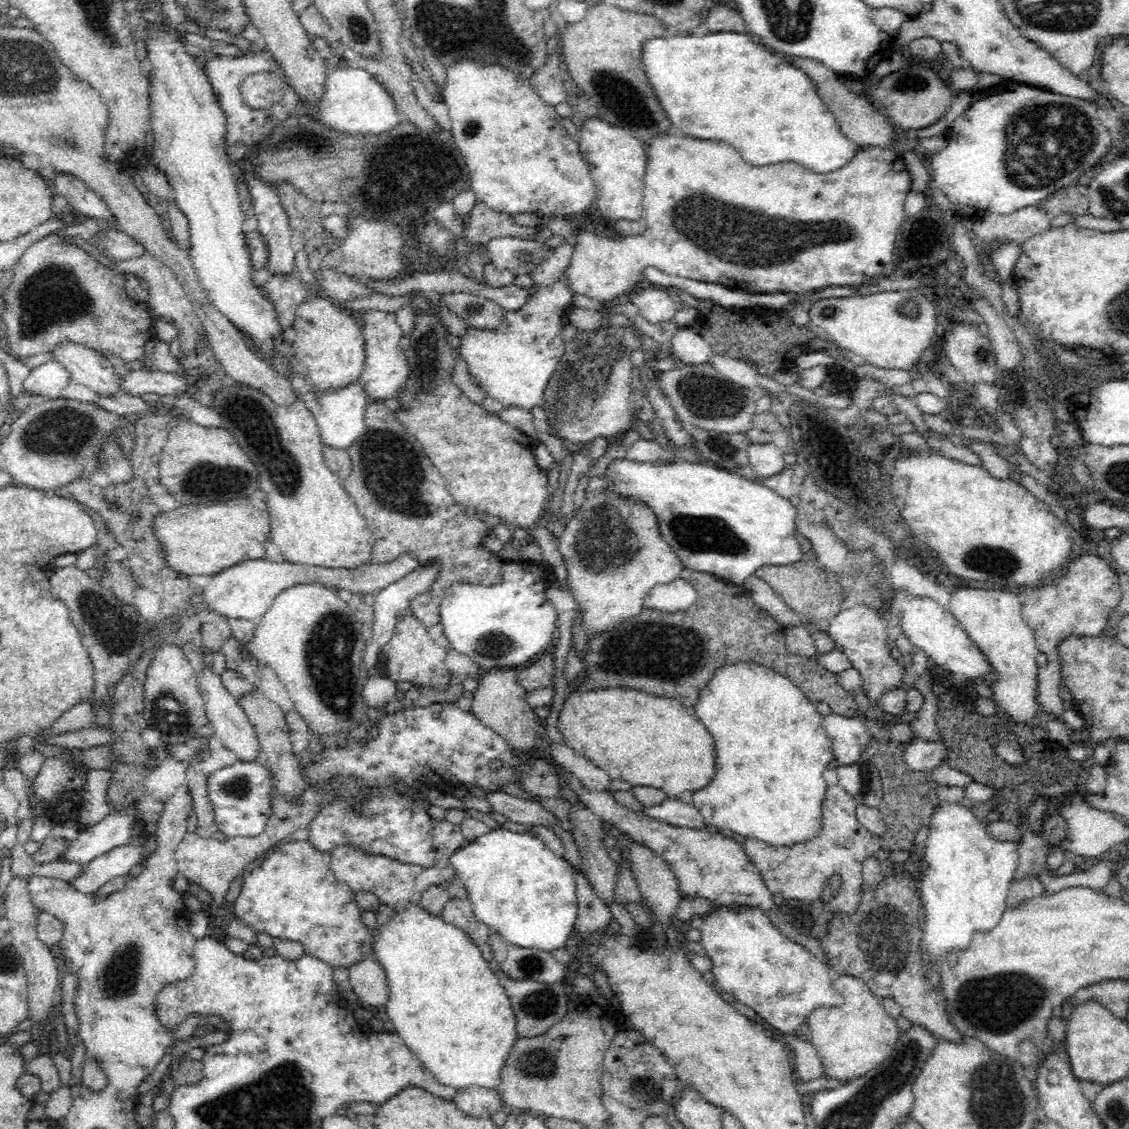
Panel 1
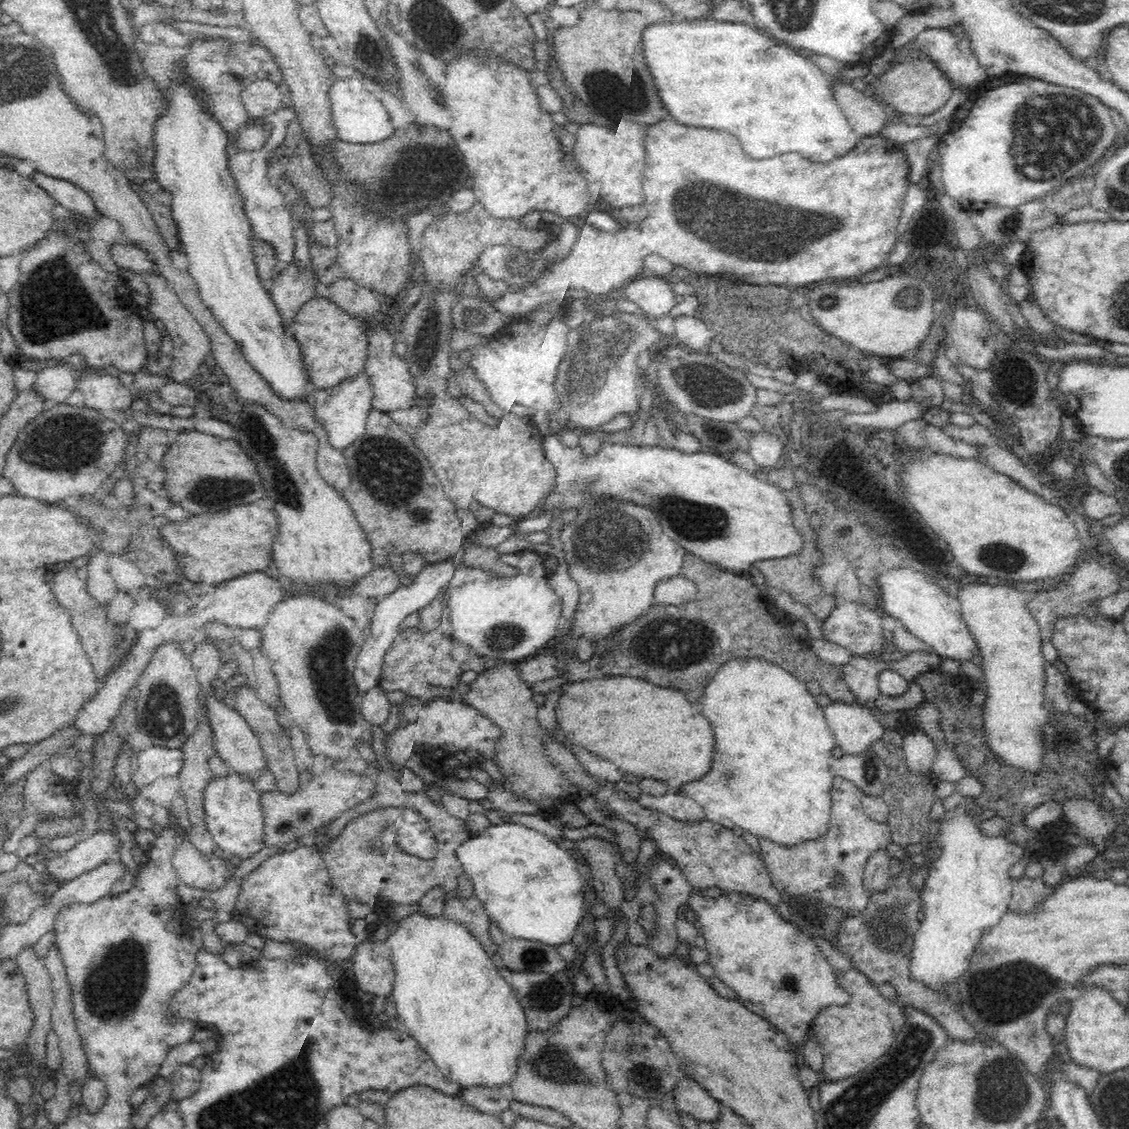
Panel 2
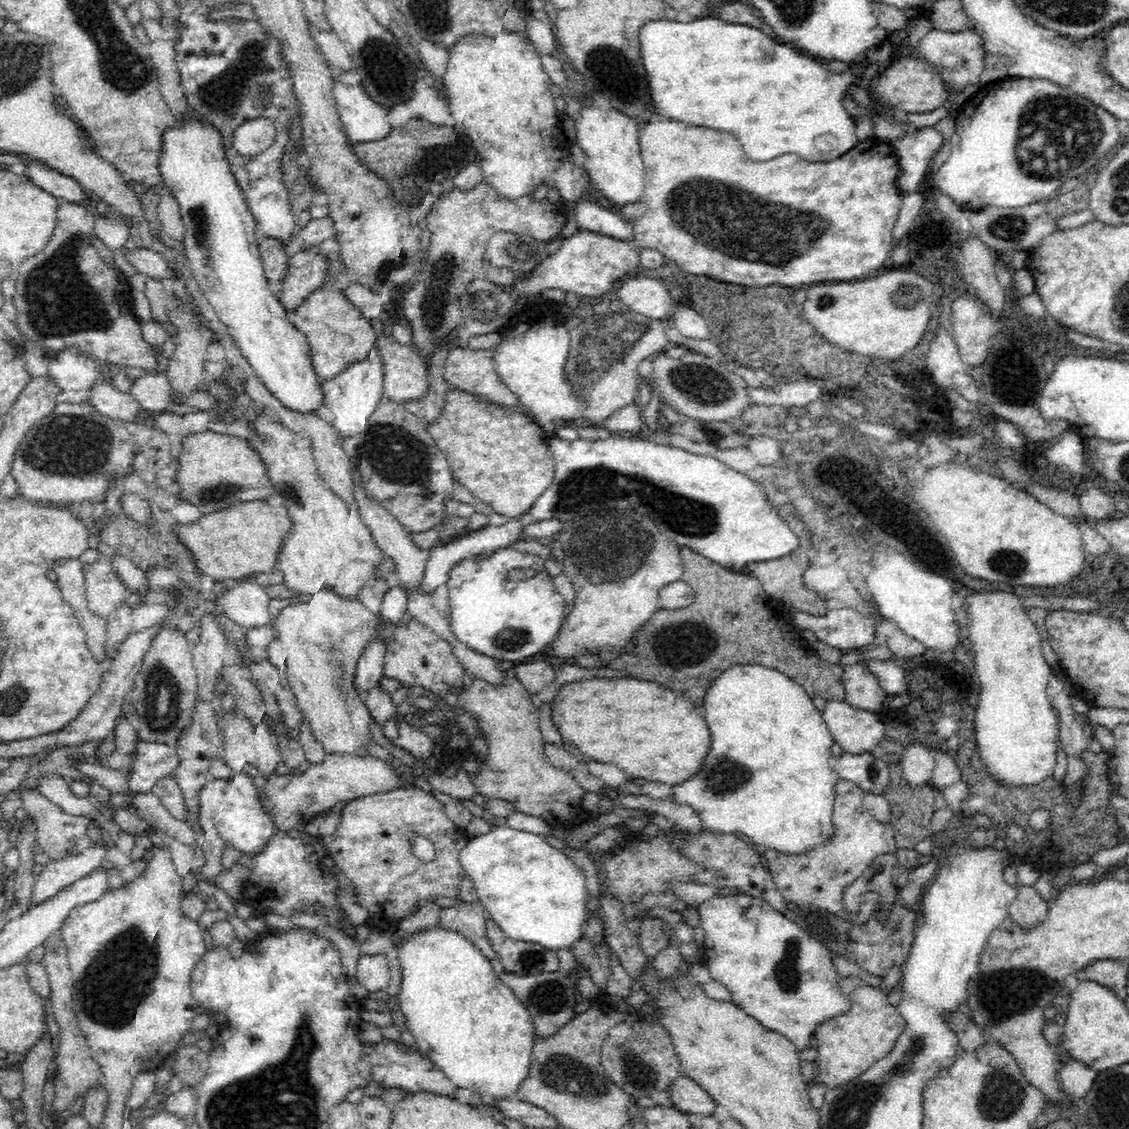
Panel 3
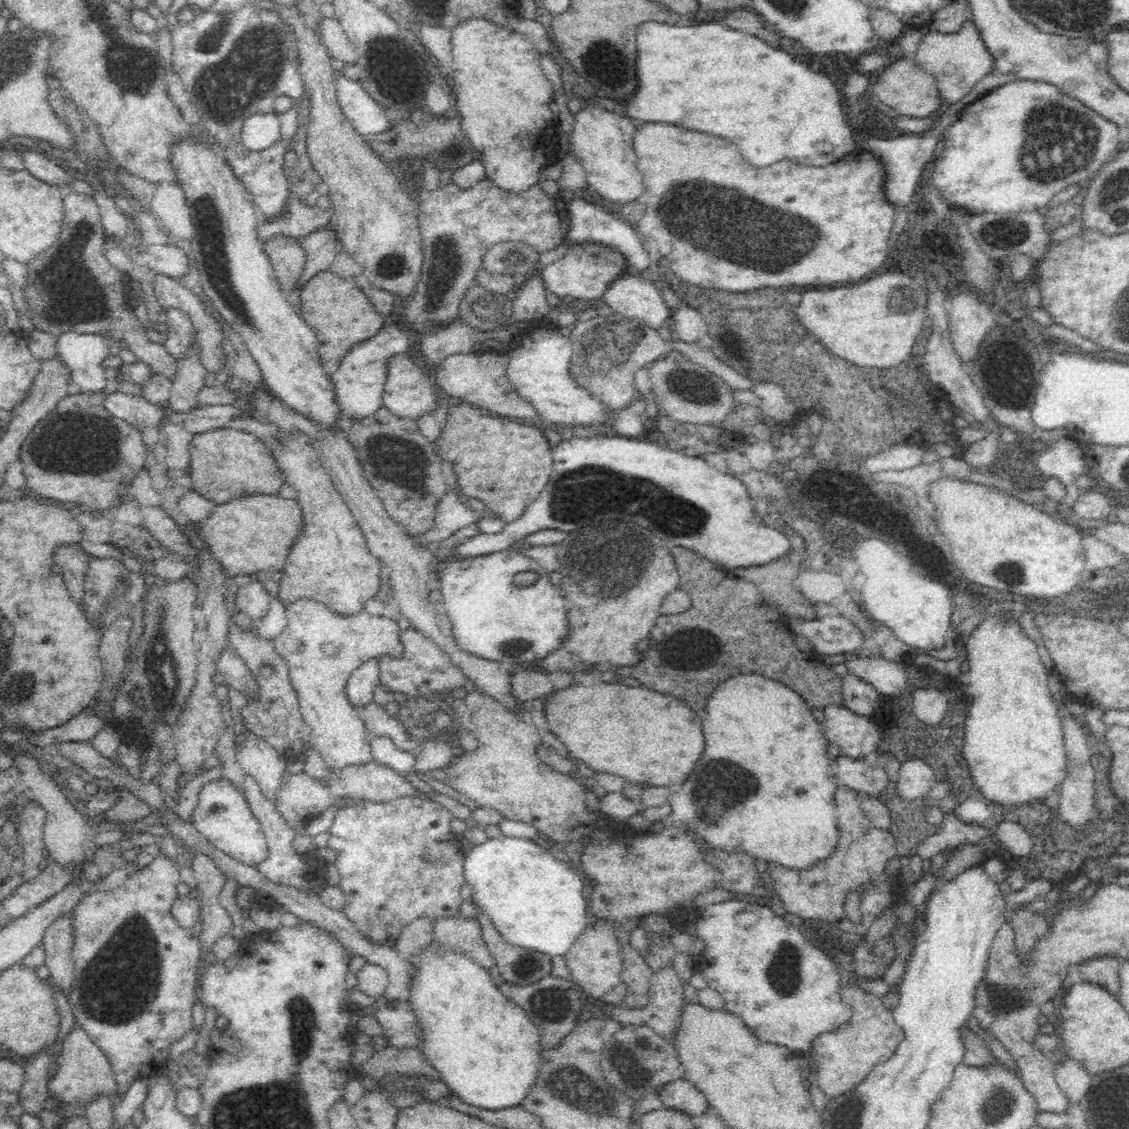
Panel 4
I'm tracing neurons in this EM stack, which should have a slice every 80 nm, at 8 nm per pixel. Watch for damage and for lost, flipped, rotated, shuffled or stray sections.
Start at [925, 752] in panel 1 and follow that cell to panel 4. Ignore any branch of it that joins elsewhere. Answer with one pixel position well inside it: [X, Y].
[915, 782]

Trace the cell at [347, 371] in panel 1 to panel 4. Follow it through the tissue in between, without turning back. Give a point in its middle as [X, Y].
[332, 302]

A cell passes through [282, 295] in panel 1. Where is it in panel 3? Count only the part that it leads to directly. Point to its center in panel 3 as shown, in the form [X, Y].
[309, 268]

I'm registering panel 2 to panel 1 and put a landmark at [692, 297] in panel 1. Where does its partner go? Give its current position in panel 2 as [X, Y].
[695, 289]

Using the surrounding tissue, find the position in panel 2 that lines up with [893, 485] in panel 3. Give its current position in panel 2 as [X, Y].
[894, 483]

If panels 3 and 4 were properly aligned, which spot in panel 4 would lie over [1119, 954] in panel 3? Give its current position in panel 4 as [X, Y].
[1117, 960]

